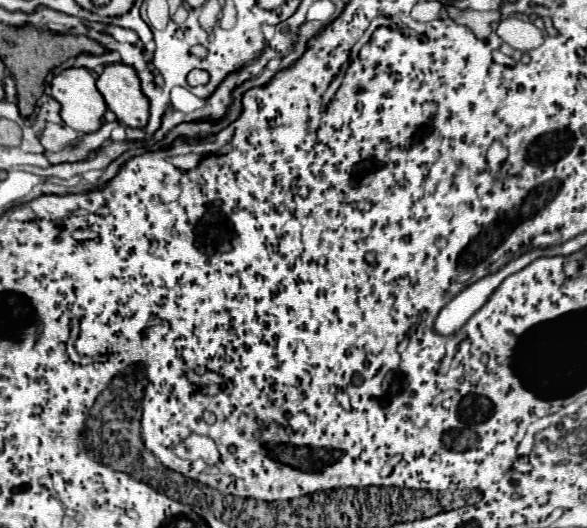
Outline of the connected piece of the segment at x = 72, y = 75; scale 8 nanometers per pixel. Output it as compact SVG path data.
M68 67L52 79L52 97L62 105L62 121L78 133L94 133L102 127L106 103L96 89L96 77L88 69Z

